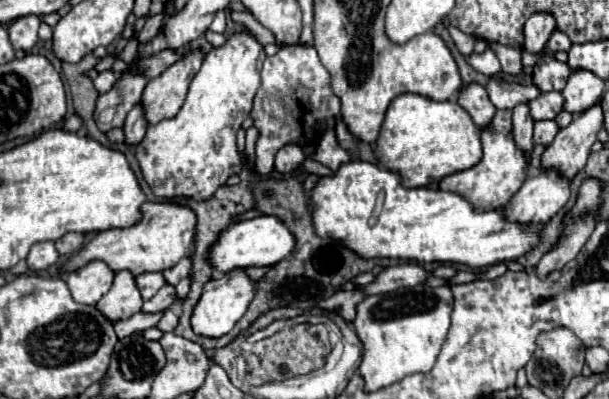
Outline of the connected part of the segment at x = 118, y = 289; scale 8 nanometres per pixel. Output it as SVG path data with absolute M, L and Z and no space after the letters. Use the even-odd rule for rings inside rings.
M117 272L109 292L97 302L97 310L111 322L127 320L141 310L141 294L129 272Z

